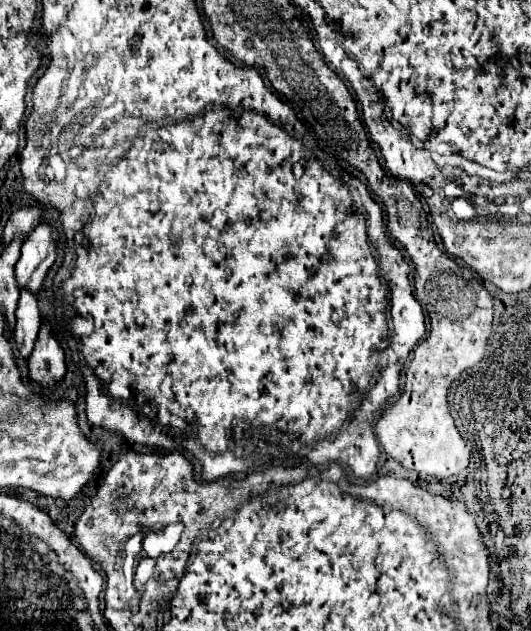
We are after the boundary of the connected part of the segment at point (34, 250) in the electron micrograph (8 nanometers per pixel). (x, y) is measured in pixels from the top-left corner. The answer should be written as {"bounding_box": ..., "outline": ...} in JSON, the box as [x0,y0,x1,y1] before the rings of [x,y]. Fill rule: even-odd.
{"bounding_box":[16,223,58,291],"outline":[[[40,223],[24,241],[20,261],[16,263],[16,279],[20,287],[38,291],[50,267],[58,259],[58,227],[50,223]]]}

